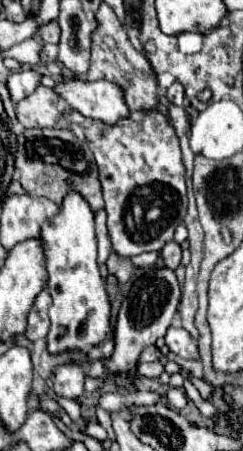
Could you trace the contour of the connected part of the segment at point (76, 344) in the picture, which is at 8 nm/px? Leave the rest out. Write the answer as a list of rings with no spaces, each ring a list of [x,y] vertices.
[[[68,191],[58,205],[60,211],[46,219],[42,225],[40,239],[44,243],[44,259],[46,259],[46,271],[48,271],[48,283],[46,289],[52,295],[52,305],[50,305],[50,333],[46,337],[48,341],[48,351],[50,353],[60,353],[60,351],[80,351],[88,345],[98,345],[104,335],[110,329],[110,301],[106,293],[106,283],[102,281],[102,275],[98,271],[98,261],[96,261],[96,233],[94,233],[94,211],[90,203],[82,197],[78,191]]]

